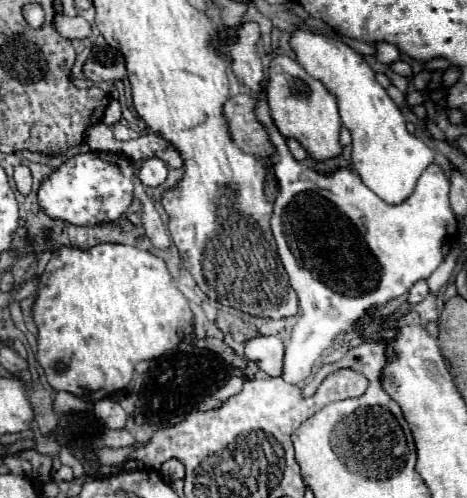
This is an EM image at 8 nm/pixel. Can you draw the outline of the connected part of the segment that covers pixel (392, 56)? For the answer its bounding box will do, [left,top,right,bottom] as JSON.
[373,42,399,64]

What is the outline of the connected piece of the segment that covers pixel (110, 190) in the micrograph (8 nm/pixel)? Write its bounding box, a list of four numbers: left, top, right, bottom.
[37,152,137,226]

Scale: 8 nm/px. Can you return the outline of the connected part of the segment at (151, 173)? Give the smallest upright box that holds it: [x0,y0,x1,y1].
[139,158,169,188]

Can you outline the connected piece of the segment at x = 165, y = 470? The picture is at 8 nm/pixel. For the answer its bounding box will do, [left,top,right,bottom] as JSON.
[161,460,185,482]

